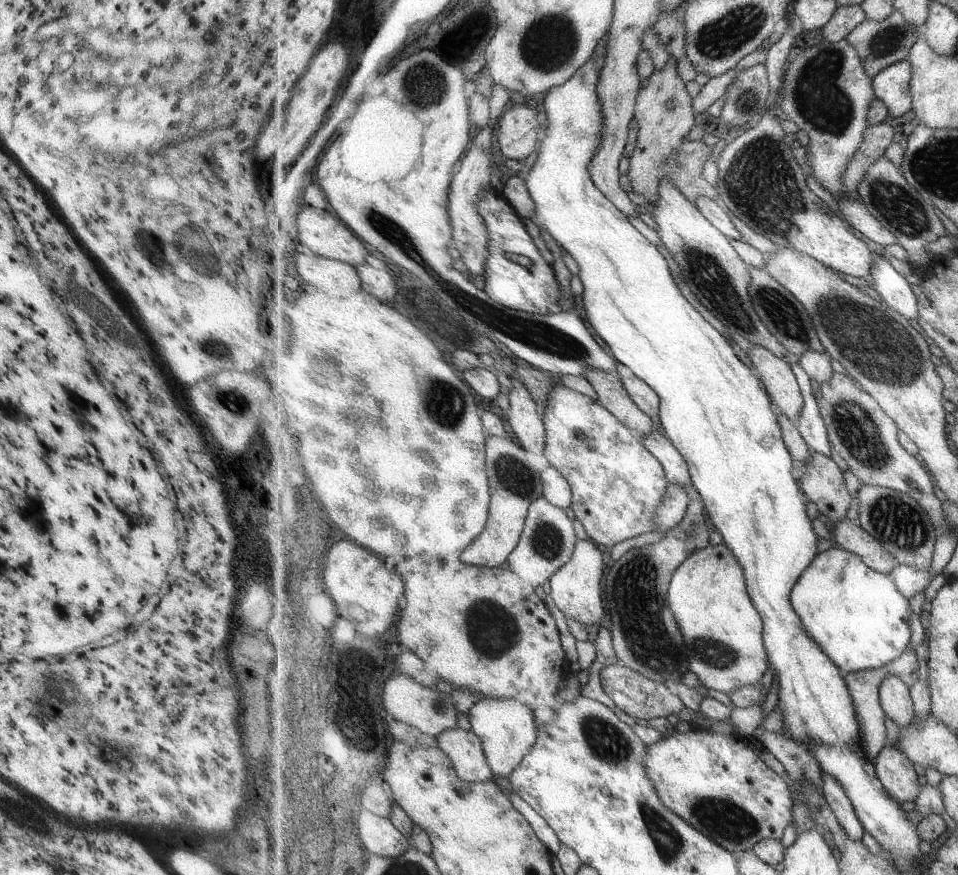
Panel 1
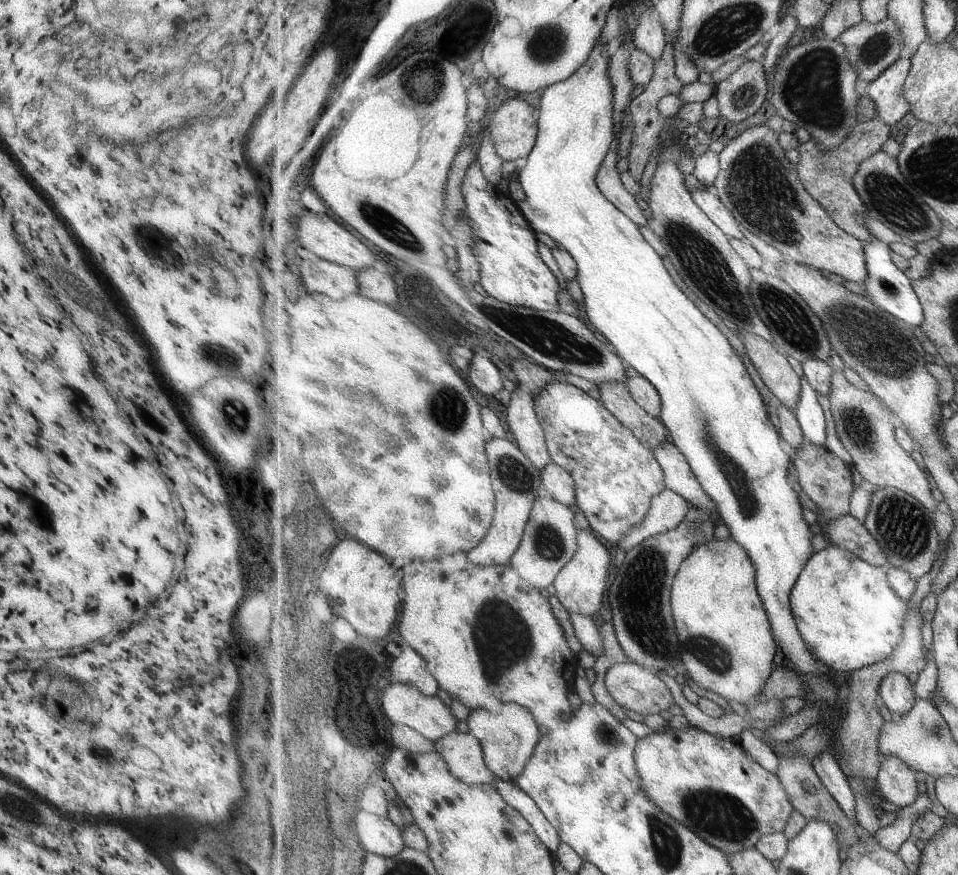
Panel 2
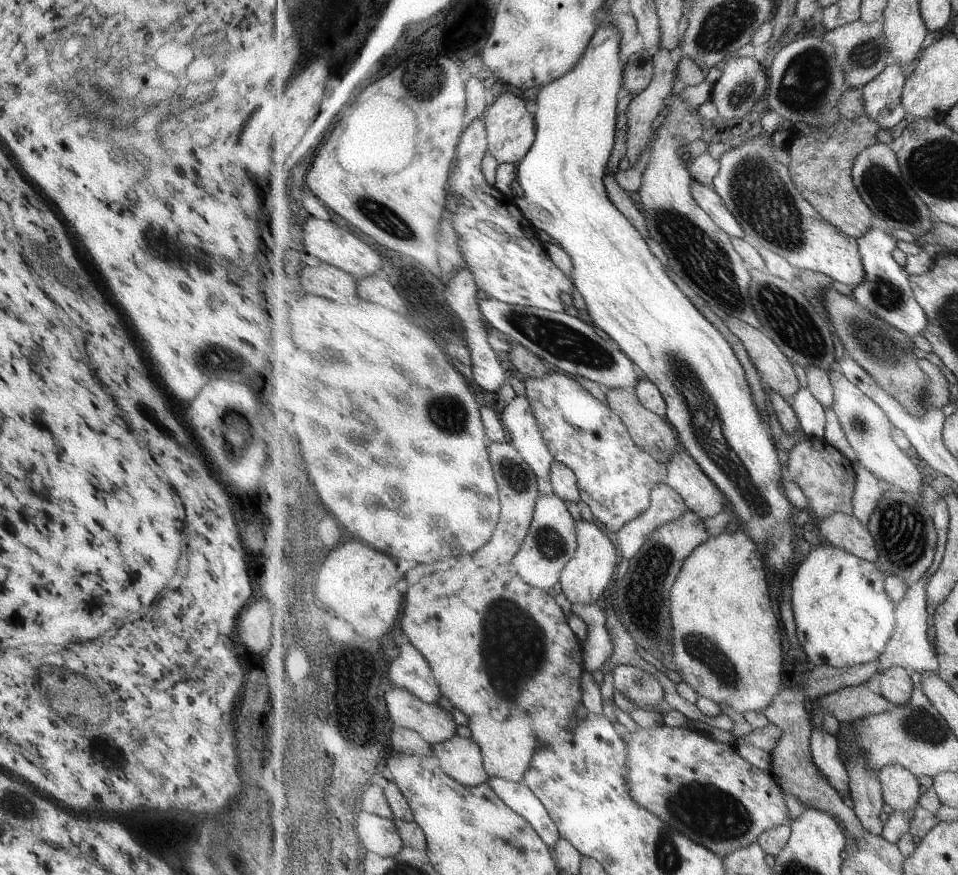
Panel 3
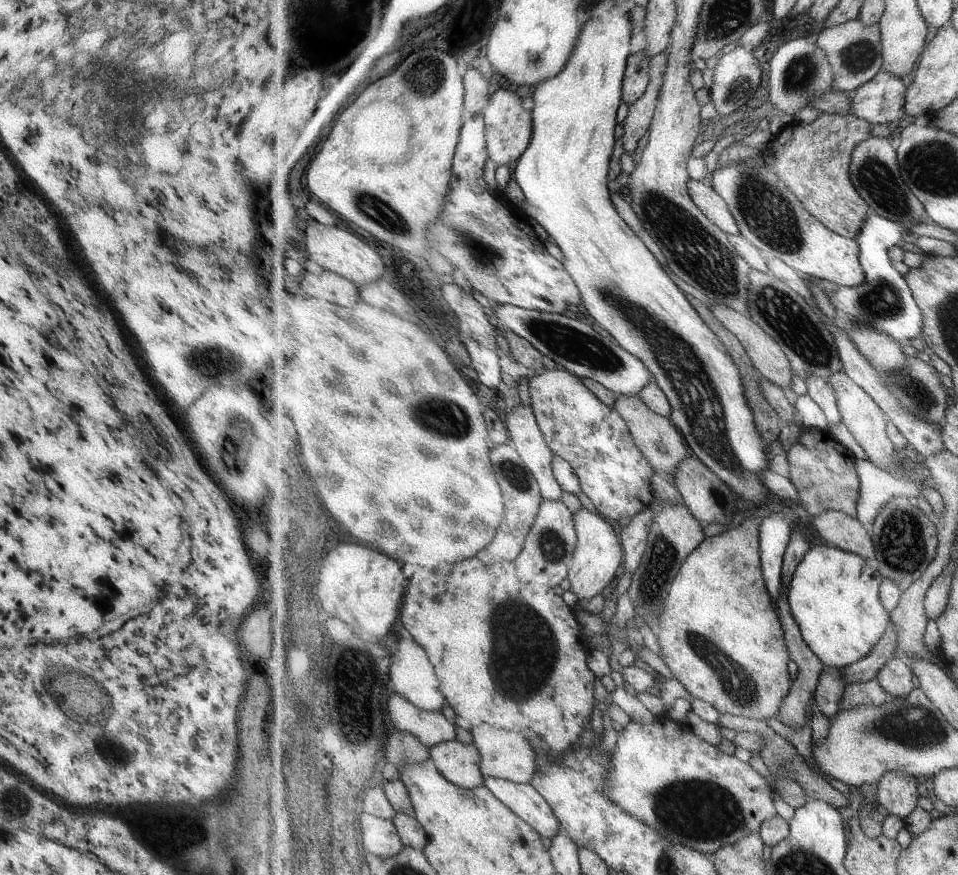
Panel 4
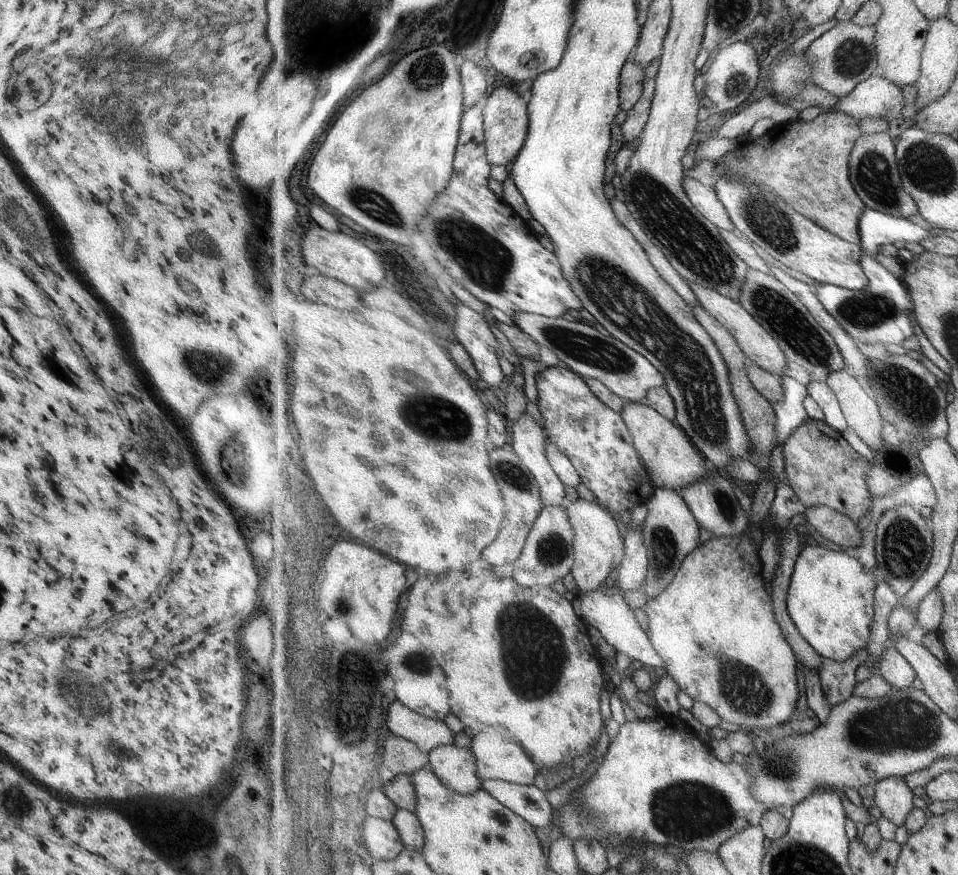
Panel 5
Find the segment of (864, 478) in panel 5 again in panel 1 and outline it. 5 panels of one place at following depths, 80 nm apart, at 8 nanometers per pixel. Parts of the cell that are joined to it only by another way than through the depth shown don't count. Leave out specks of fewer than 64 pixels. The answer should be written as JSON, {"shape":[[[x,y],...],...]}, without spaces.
{"shape":[[[812,451],[812,460],[803,468],[801,489],[816,504],[821,515],[827,516],[832,525],[848,518],[855,500],[845,484],[843,470],[830,457]]]}

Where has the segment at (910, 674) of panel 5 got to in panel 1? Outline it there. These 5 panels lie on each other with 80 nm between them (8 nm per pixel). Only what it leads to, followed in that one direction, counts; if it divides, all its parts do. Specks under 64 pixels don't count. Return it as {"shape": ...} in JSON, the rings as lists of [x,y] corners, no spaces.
{"shape":[[[889,674],[880,686],[882,707],[887,716],[903,728],[907,728],[916,719],[910,685],[908,679]]]}

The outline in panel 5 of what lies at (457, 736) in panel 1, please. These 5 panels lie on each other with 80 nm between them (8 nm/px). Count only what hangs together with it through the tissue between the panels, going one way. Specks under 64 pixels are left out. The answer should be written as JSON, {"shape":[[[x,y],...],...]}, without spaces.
{"shape":[[[455,744],[441,745],[429,752],[429,756],[433,770],[450,789],[464,795],[481,790],[483,780],[472,749]]]}

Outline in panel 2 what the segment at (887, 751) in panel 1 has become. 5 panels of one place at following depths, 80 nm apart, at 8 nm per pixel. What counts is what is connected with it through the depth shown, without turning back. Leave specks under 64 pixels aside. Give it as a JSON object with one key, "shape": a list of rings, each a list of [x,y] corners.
{"shape":[[[887,755],[878,774],[879,794],[900,808],[919,798],[917,774],[901,757]]]}

